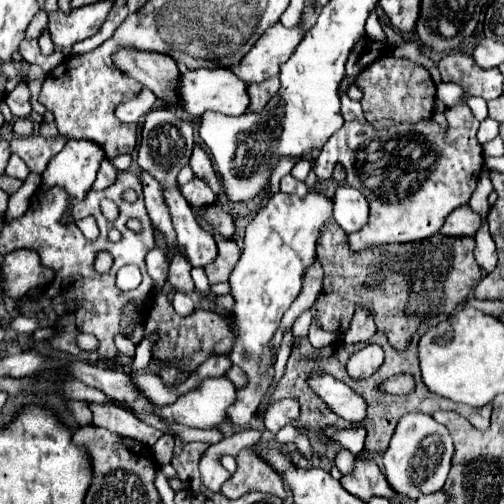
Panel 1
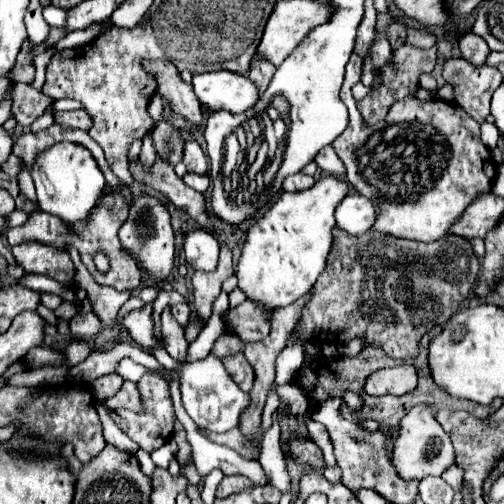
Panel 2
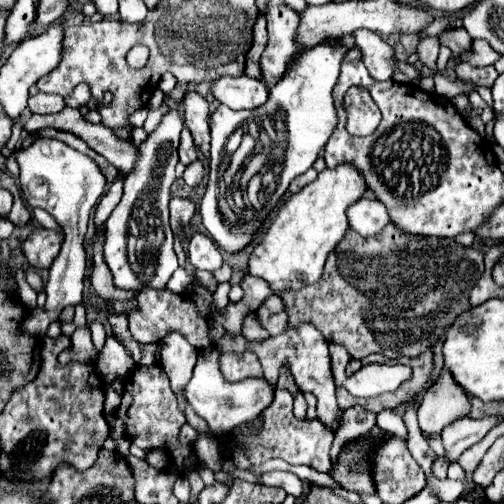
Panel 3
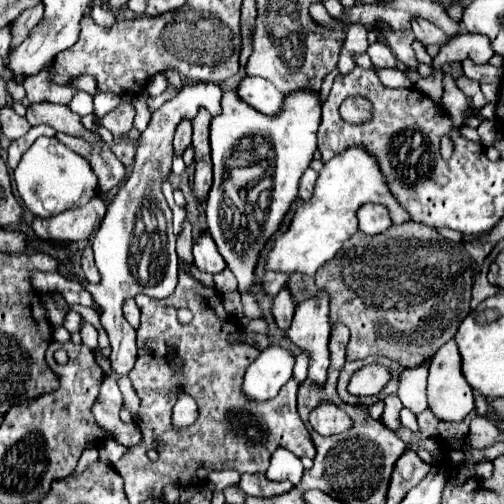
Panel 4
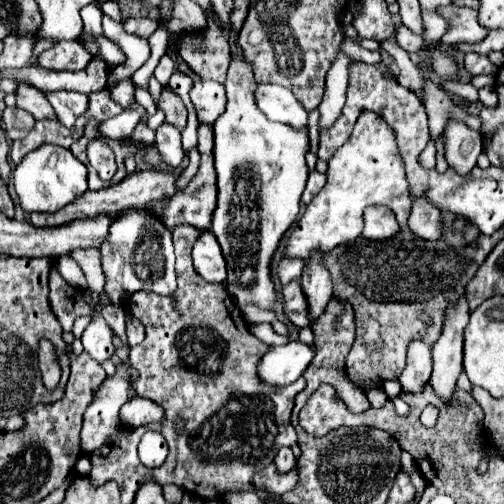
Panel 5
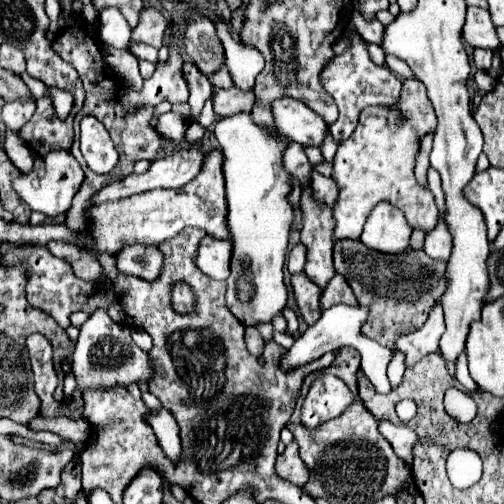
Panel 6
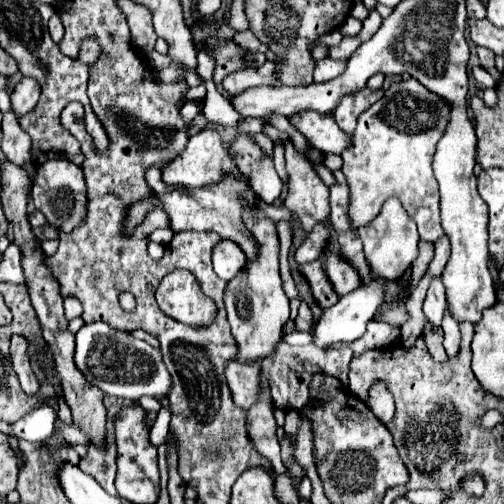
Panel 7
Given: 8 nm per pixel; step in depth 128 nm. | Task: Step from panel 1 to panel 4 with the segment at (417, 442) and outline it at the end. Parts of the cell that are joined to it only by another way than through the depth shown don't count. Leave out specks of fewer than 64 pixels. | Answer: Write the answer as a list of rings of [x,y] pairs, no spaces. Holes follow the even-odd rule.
[[[454,340],[444,344],[434,354],[432,364],[430,364],[426,394],[428,394],[428,408],[438,420],[460,422],[468,416],[468,412],[474,410],[474,394],[472,394],[472,388],[468,386],[468,382],[464,380],[464,376],[460,372],[460,354],[458,354],[458,348],[456,348]]]

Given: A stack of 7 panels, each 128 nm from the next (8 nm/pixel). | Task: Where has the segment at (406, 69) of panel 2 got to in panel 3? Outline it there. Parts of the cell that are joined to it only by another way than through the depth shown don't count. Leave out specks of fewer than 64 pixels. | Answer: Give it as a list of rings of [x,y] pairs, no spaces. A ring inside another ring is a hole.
[[[422,38],[416,46],[416,54],[418,54],[418,60],[428,66],[428,68],[436,68],[436,58],[438,58],[438,48],[440,48],[440,42],[438,38]],[[356,86],[346,92],[344,106],[348,108],[348,132],[356,136],[372,134],[380,124],[380,108],[372,100],[368,90],[358,90]]]

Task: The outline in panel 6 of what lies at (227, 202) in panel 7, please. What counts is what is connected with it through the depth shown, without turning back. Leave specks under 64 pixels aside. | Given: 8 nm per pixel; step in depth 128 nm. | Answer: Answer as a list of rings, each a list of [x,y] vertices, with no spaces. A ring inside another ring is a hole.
[[[210,150],[204,156],[204,164],[200,174],[180,188],[178,192],[172,190],[152,190],[144,192],[140,196],[122,198],[116,202],[104,202],[98,206],[88,208],[84,216],[88,216],[88,228],[84,232],[84,242],[96,252],[110,252],[124,248],[128,240],[144,240],[146,244],[162,244],[164,240],[174,238],[178,232],[182,232],[188,226],[202,228],[206,234],[214,238],[228,238],[228,230],[224,228],[224,176],[220,172],[220,164],[224,162],[224,156],[220,156],[220,150]]]

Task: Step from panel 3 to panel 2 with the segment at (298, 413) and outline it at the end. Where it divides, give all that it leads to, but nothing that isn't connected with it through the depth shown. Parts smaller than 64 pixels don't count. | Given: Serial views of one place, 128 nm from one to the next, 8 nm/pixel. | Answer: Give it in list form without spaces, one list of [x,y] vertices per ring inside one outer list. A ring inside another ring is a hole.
[[[308,416],[305,417],[305,425],[308,429],[310,438],[321,449],[327,466],[335,466],[336,459],[333,454],[333,445],[326,428],[321,423],[310,419]]]

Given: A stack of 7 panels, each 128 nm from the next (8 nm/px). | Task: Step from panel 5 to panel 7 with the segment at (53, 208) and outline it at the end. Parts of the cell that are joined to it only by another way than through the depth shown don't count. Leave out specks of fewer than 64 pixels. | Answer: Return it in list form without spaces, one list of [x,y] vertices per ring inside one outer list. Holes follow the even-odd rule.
[[[50,158],[42,164],[38,164],[34,180],[32,180],[32,190],[30,190],[30,198],[36,206],[36,210],[40,210],[48,224],[54,228],[62,228],[64,232],[72,232],[72,228],[76,228],[76,224],[80,224],[80,220],[84,220],[84,192],[86,192],[86,184],[84,184],[84,174],[82,168],[72,164],[66,158]]]

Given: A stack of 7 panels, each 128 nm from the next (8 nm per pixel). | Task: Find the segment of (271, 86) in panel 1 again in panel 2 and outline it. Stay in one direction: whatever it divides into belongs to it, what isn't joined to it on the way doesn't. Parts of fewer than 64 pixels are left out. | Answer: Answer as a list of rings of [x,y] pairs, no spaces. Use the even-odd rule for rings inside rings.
[[[252,64],[250,66],[250,72],[248,72],[248,78],[256,84],[258,88],[258,94],[264,94],[272,76],[274,76],[276,68],[272,64]]]

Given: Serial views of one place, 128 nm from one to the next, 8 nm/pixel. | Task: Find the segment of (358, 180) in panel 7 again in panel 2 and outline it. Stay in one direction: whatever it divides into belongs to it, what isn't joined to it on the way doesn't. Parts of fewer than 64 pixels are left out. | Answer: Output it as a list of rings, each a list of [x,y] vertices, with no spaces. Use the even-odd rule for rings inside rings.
[[[324,176],[320,178],[312,190],[304,192],[282,192],[276,204],[248,230],[242,256],[238,260],[236,278],[238,288],[246,294],[248,300],[258,302],[264,306],[266,312],[274,312],[278,308],[284,308],[292,302],[296,302],[300,296],[304,296],[318,280],[318,276],[324,272],[326,256],[332,246],[332,228],[334,222],[334,210],[340,204],[340,200],[348,194],[348,184],[336,176]]]

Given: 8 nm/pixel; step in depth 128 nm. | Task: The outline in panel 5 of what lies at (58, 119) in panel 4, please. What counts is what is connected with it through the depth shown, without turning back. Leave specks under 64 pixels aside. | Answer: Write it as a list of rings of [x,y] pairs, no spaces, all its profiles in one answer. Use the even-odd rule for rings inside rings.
[[[20,84],[18,92],[16,92],[16,100],[18,100],[18,108],[30,112],[36,120],[56,120],[54,108],[50,106],[44,92],[40,92],[32,86]]]

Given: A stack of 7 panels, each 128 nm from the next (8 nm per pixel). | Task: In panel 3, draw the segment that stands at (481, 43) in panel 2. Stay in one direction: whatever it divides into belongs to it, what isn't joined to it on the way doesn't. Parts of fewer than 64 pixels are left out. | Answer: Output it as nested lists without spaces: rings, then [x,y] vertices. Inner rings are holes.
[[[456,28],[452,32],[442,32],[440,42],[446,44],[454,56],[462,56],[468,54],[472,50],[472,38],[468,36],[468,32],[464,32],[464,28]]]

